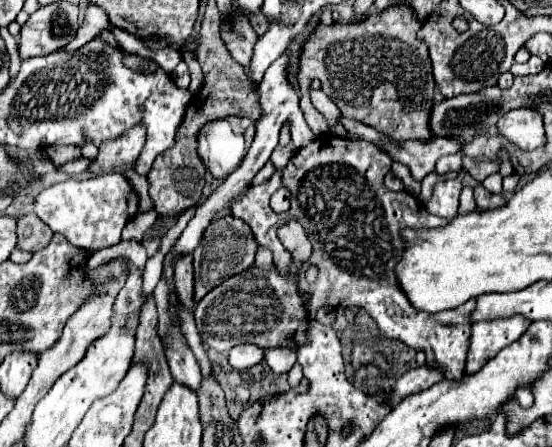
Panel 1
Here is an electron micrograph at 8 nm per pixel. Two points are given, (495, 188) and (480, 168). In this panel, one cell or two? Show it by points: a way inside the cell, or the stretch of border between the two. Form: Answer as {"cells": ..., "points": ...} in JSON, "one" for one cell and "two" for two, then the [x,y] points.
{"cells":"two","points":[[482,183],[484,182],[484,180],[486,180],[486,178],[488,178],[488,176],[490,176],[490,174],[496,174],[496,172],[499,172]]}

